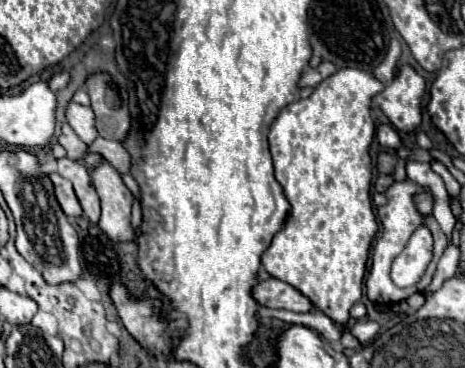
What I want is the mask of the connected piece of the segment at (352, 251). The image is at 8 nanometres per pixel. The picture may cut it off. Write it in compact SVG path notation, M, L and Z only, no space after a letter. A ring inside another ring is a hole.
M339 69L307 99L289 103L269 131L275 179L291 203L291 215L261 263L273 279L295 287L337 325L347 325L351 307L363 295L365 265L373 233L377 233L369 193L369 145L375 135L369 107L371 97L383 87L367 71Z

